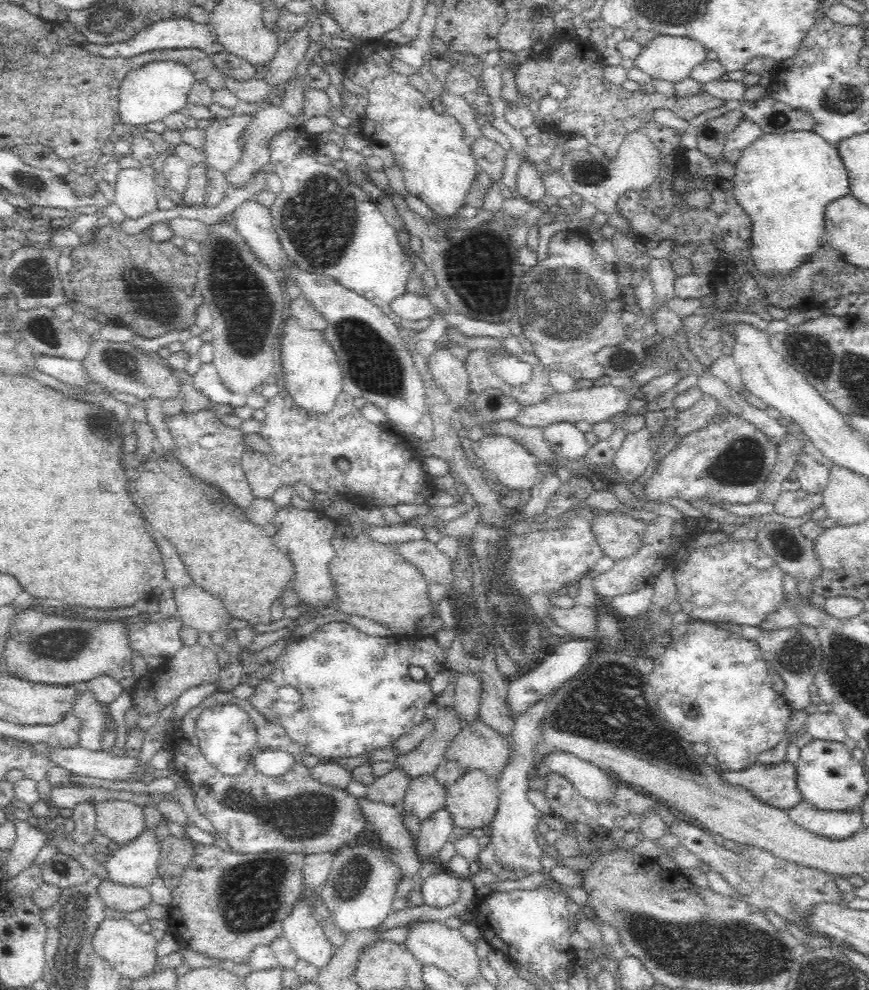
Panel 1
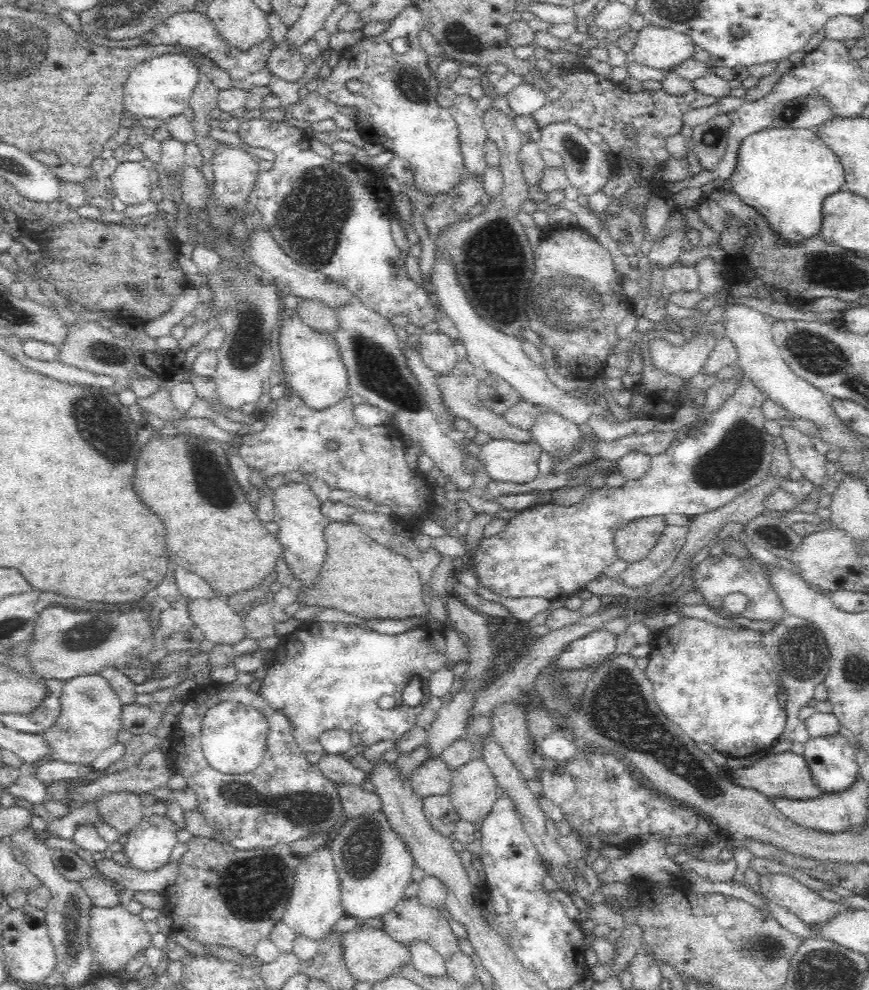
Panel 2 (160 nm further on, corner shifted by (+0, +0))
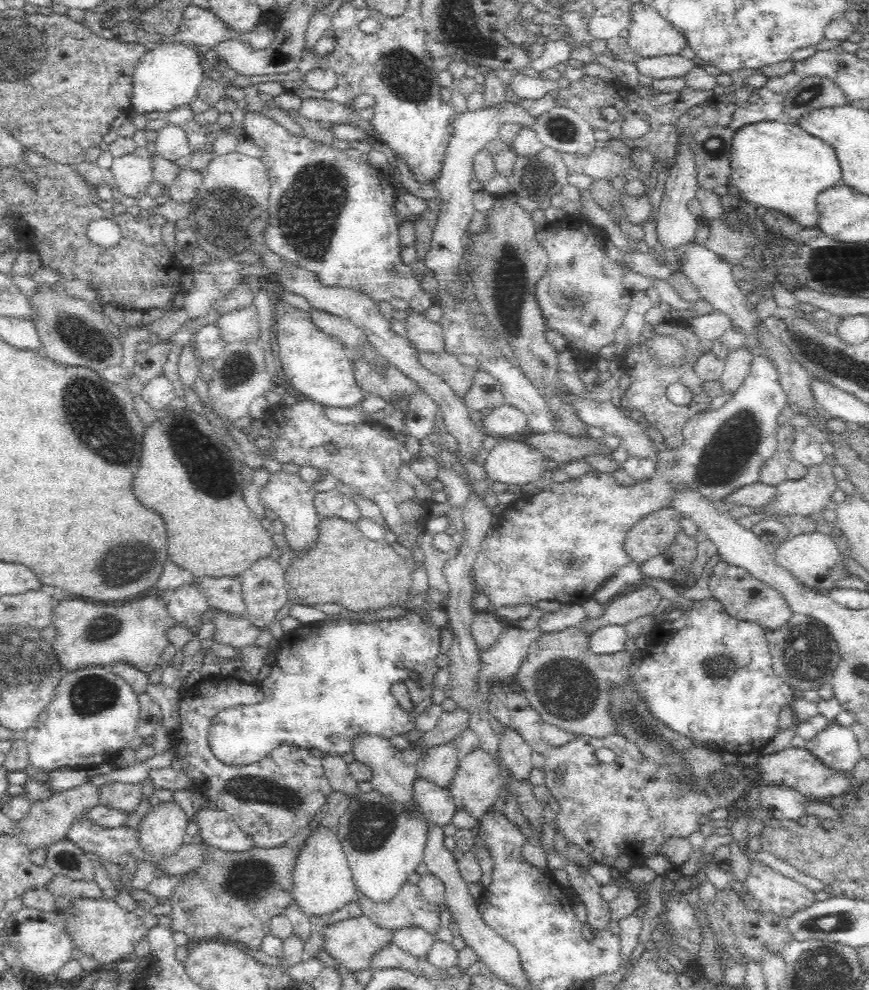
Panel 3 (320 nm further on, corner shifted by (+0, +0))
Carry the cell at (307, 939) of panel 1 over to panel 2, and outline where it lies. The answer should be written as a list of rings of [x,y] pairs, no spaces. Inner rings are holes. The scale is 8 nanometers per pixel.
[[[328,846],[304,856],[298,861],[292,896],[288,900],[281,921],[297,936],[303,936],[312,943],[320,944],[325,934],[344,916],[340,904],[338,877],[333,854]]]

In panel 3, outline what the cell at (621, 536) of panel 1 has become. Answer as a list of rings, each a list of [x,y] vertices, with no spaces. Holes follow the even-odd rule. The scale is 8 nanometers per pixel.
[[[661,509],[644,516],[632,527],[624,542],[624,552],[630,561],[643,563],[657,556],[674,542],[681,527],[681,515],[674,509]]]

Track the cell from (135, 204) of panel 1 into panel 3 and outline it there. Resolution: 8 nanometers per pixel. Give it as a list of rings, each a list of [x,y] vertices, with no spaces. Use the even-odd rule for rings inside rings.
[[[134,153],[113,157],[110,181],[117,186],[120,196],[128,198],[142,198],[153,180],[153,164],[148,156],[138,156]]]

